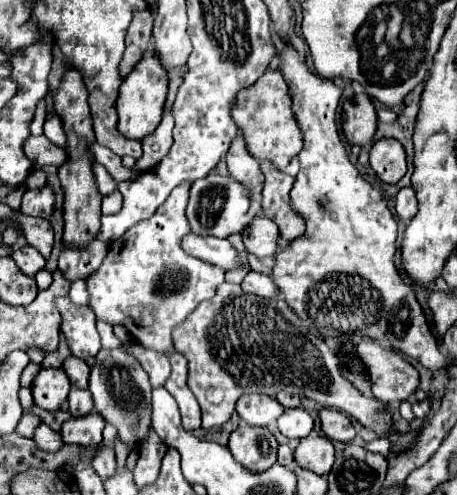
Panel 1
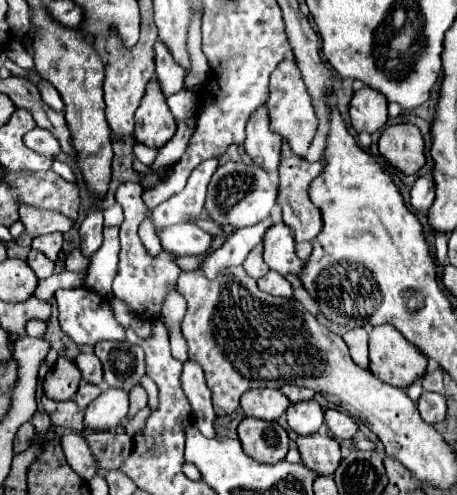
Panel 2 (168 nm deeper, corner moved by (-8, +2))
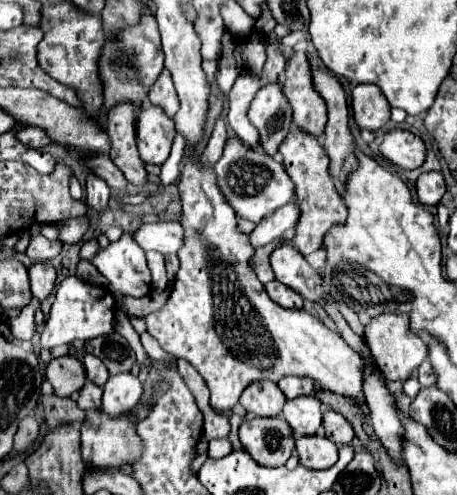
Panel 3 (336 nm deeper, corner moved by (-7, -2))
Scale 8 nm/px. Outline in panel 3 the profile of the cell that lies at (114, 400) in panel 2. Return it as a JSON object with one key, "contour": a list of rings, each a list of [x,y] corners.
{"contour":[[[119,373],[109,377],[103,389],[103,411],[119,415],[119,411],[133,411],[143,395],[141,381],[131,373]]]}

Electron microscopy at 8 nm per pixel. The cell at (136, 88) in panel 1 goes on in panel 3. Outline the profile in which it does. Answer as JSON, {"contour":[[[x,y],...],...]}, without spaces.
{"contour":[[[145,105],[137,117],[137,149],[145,163],[163,165],[175,137],[175,123],[157,107]]]}

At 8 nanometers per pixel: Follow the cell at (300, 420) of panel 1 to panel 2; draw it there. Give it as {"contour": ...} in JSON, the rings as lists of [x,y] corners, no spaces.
{"contour":[[[314,399],[302,401],[302,403],[292,403],[286,411],[286,421],[298,435],[312,435],[320,429],[320,425],[324,421],[324,411],[320,409],[320,405]]]}

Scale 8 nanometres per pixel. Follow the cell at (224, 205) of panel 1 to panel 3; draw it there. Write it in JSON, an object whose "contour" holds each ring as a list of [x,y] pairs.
{"contour":[[[235,137],[227,139],[223,157],[215,163],[215,171],[217,171],[217,183],[223,195],[227,197],[235,213],[243,219],[259,223],[263,217],[271,215],[271,211],[295,199],[295,185],[291,183],[291,177],[287,175],[283,163],[275,161],[261,147],[259,149],[245,147]]]}

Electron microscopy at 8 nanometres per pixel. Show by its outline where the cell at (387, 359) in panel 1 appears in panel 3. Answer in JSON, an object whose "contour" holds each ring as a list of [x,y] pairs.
{"contour":[[[383,313],[369,321],[365,327],[365,339],[369,343],[369,349],[377,361],[377,367],[389,381],[405,381],[409,379],[415,369],[423,363],[427,357],[427,343],[423,337],[415,335],[409,329],[409,317],[405,313]]]}

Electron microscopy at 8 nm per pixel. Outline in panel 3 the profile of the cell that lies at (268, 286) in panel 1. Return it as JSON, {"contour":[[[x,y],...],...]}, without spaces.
{"contour":[[[269,281],[265,283],[265,289],[269,293],[269,297],[279,303],[281,307],[287,307],[287,309],[301,309],[303,307],[303,297],[295,291],[291,291],[289,287],[285,287],[283,283],[279,281]]]}

